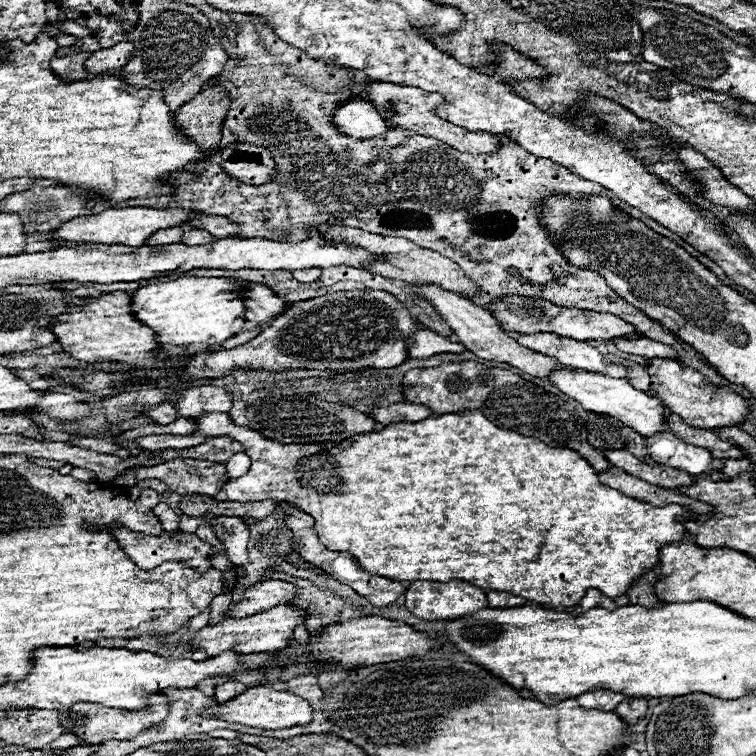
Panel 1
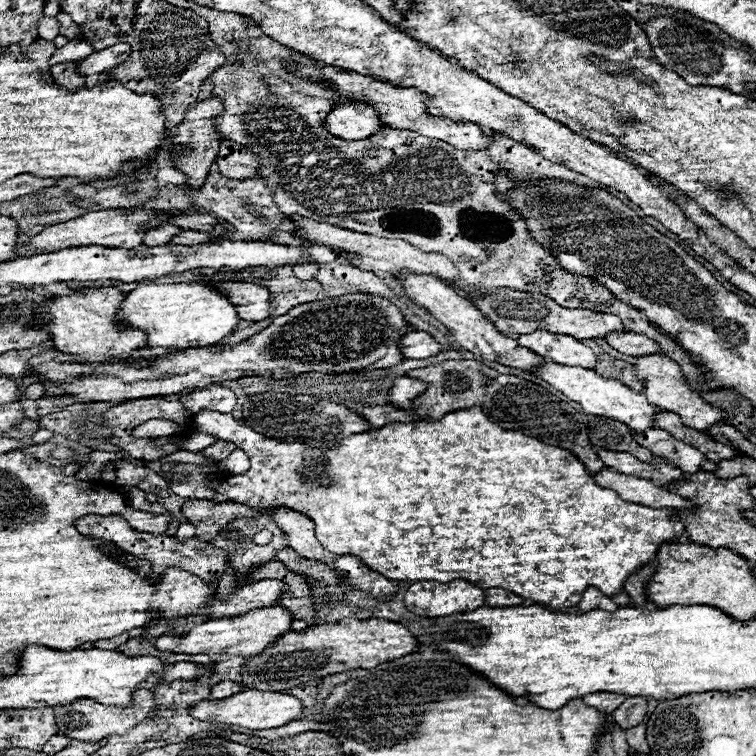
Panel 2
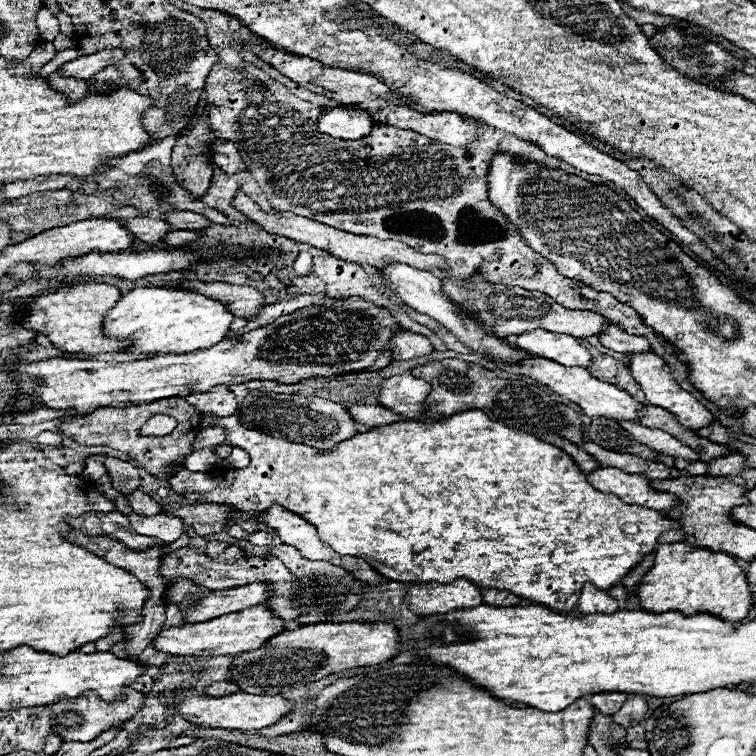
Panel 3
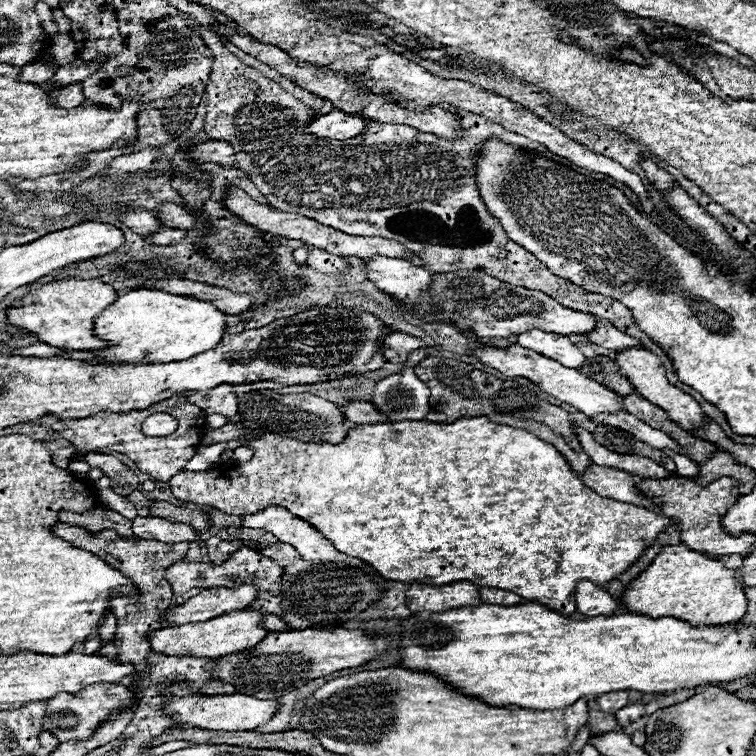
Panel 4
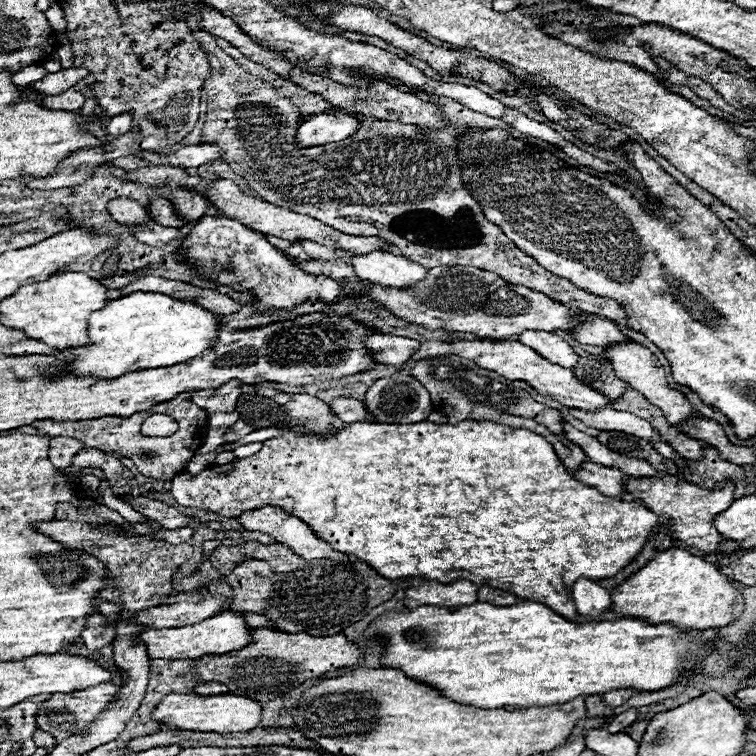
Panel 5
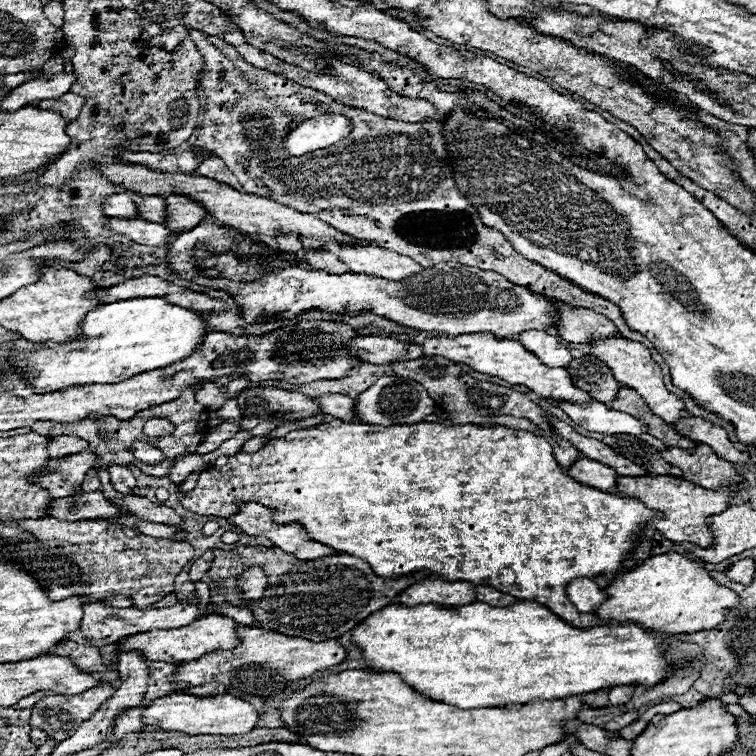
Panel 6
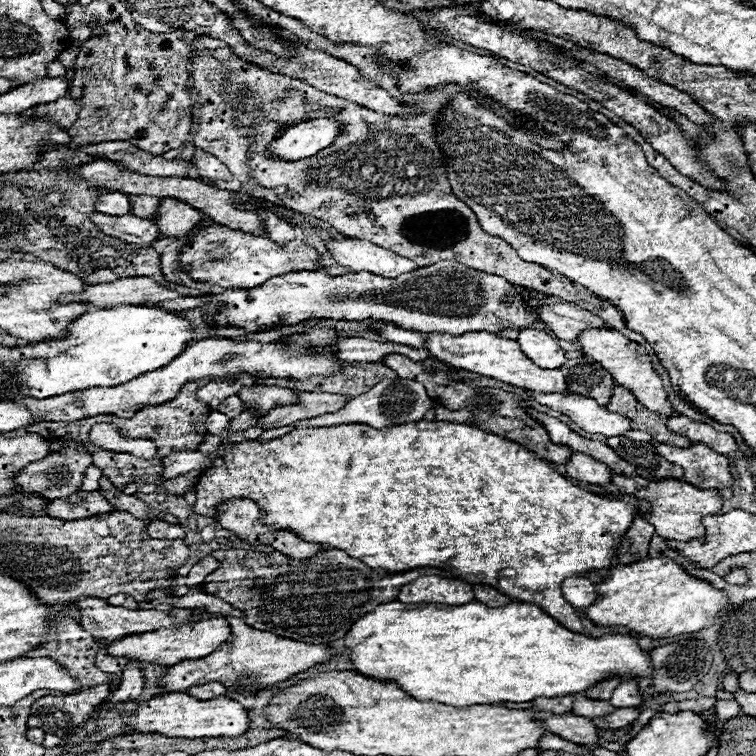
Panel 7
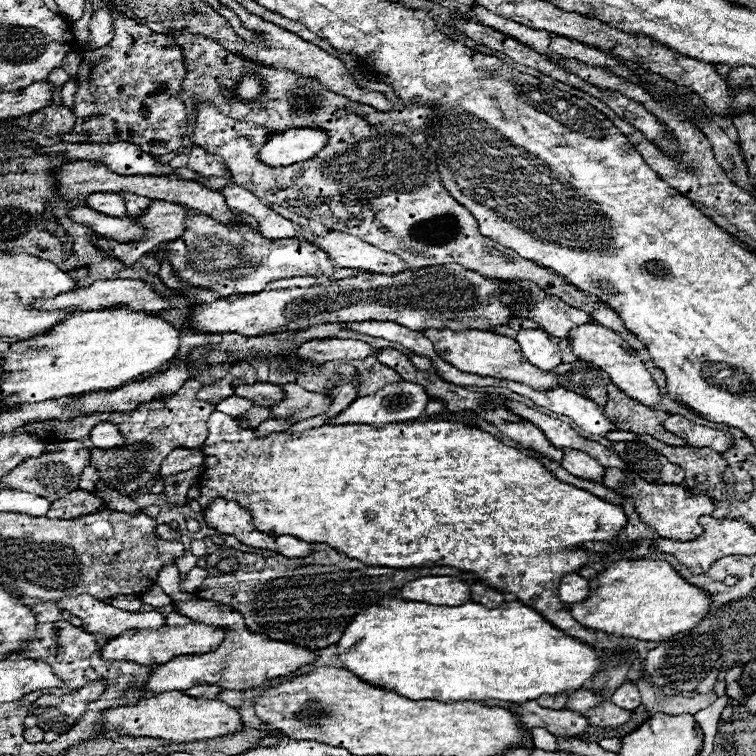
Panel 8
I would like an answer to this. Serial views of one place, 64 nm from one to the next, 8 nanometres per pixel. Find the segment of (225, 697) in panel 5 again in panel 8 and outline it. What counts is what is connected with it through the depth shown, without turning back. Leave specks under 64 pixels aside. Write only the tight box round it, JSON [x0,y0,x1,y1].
[98,692,244,742]

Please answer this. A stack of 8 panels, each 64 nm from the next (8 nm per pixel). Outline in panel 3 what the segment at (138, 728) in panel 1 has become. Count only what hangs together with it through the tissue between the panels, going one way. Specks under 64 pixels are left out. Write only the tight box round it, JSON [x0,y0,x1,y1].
[50,688,146,742]

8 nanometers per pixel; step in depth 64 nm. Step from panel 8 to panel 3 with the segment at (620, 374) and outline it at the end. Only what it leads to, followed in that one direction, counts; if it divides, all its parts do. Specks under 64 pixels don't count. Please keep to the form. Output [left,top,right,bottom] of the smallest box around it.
[626,352,716,430]

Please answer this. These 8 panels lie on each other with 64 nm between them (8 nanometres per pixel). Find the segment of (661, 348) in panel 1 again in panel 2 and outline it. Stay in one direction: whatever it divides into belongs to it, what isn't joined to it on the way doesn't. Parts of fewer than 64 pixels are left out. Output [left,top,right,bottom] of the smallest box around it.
[606,332,660,356]

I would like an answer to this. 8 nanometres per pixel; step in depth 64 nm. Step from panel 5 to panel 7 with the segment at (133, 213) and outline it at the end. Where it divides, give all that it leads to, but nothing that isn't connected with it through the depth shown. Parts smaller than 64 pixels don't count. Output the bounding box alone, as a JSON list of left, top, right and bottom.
[96,192,132,216]

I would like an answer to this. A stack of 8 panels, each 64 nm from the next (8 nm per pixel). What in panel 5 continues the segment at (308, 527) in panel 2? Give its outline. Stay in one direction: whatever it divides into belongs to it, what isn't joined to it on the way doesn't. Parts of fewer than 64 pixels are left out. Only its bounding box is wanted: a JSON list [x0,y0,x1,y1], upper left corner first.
[238,506,350,560]

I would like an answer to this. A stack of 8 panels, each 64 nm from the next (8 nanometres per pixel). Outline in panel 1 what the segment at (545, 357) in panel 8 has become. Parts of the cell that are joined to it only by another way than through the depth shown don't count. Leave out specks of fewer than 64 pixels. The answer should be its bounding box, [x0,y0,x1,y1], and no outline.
[518,332,630,378]

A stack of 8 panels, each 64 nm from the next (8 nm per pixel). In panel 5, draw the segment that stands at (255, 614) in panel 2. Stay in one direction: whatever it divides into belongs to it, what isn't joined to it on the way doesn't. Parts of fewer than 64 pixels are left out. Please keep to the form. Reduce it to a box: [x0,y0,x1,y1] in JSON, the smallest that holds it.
[140,610,252,660]

